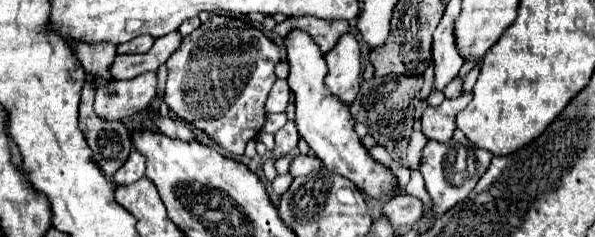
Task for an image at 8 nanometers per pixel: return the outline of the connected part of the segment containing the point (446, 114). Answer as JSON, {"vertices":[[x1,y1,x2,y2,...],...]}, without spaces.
{"vertices":[[462,94,454,100,444,100,440,106,428,106,422,114,422,132,428,140,450,142,456,130,456,114,466,108,470,94]]}

